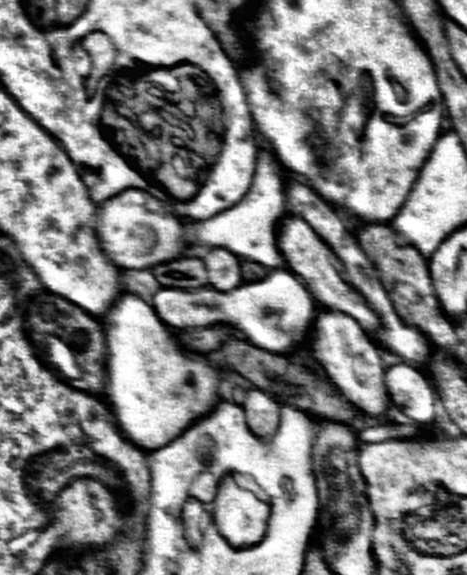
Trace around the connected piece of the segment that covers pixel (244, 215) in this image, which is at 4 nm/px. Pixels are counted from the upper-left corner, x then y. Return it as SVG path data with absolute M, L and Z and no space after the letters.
M259 166L254 175L254 183L246 194L246 200L241 205L228 209L223 215L209 220L210 224L214 226L214 231L210 233L209 246L211 248L223 247L233 251L243 260L251 259L252 262L259 263L262 267L270 267L266 269L281 268L284 260L280 250L278 230L283 222L282 210L285 212L287 207L286 191L284 183L282 187L281 177L274 175L274 171L270 167Z

